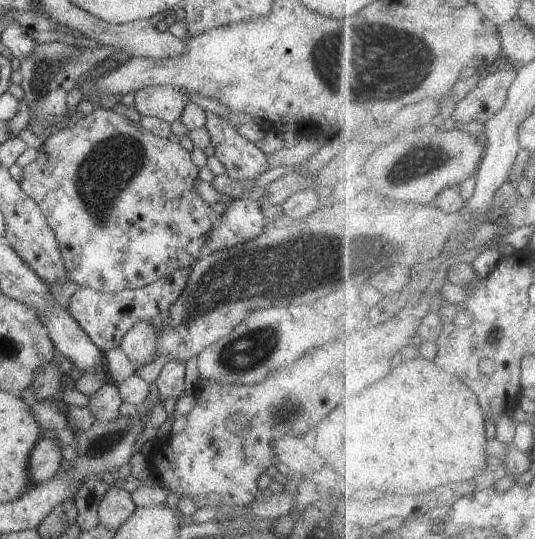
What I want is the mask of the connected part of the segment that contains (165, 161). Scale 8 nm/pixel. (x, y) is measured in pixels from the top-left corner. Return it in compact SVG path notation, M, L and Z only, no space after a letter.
M97 106L89 115L78 114L77 118L55 128L38 149L39 156L30 165L23 167L23 179L20 182L22 191L36 202L44 214L50 229L54 232L60 248L63 265L67 270L67 279L76 282L80 287L93 289L100 293L116 293L125 289L136 289L147 286L157 279L168 277L175 269L192 266L204 251L205 237L213 224L215 215L208 203L194 193L199 180L200 169L190 160L190 152L168 138L159 138L146 131L139 123L115 113L109 108Z

